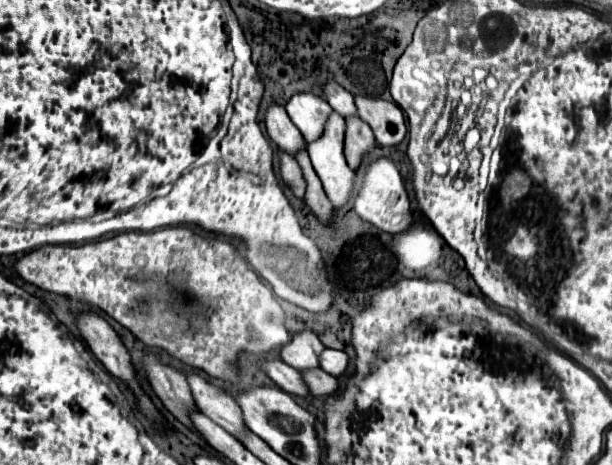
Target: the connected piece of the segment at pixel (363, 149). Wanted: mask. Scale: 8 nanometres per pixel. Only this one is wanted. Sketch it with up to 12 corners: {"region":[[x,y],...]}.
{"region":[[360,119],[346,121],[344,155],[358,171],[376,147],[372,129]]}

